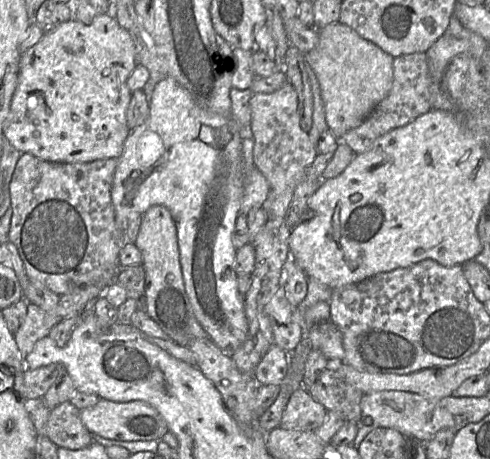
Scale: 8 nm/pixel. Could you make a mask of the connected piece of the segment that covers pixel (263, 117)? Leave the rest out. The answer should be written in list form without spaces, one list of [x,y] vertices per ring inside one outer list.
[[[290,82],[273,93],[253,94],[250,101],[255,167],[268,180],[270,190],[263,203],[268,219],[286,218],[296,186],[305,179],[317,150],[300,126],[297,93]]]

